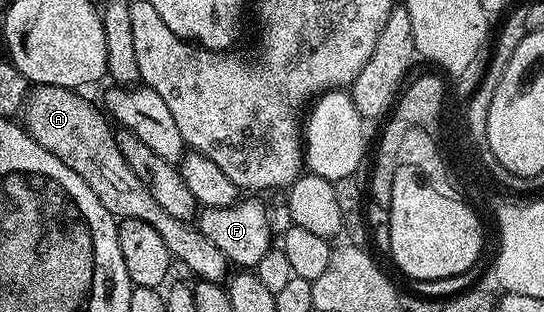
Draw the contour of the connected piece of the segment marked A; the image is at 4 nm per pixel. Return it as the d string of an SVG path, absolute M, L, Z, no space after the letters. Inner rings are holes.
M33 86L23 107L23 125L29 131L30 136L43 148L47 148L47 152L51 152L51 156L63 160L63 164L67 164L67 168L71 168L71 172L83 176L87 188L91 188L91 192L95 192L95 196L99 196L103 208L107 208L107 212L111 212L114 218L143 220L147 224L151 224L151 228L155 228L155 232L159 232L163 244L167 244L170 255L176 261L178 258L191 273L198 274L196 277L200 281L224 283L231 274L229 258L223 256L223 252L219 252L219 248L215 248L215 244L211 244L211 240L207 240L207 236L203 236L203 232L199 232L196 225L175 220L173 216L163 212L163 208L159 208L158 202L151 197L151 192L147 192L143 180L139 180L139 176L135 176L135 172L131 172L131 164L127 164L127 160L123 160L123 152L119 152L117 136L110 119L100 109L97 111L87 99L80 98L79 95L77 90L64 90L62 86Z

